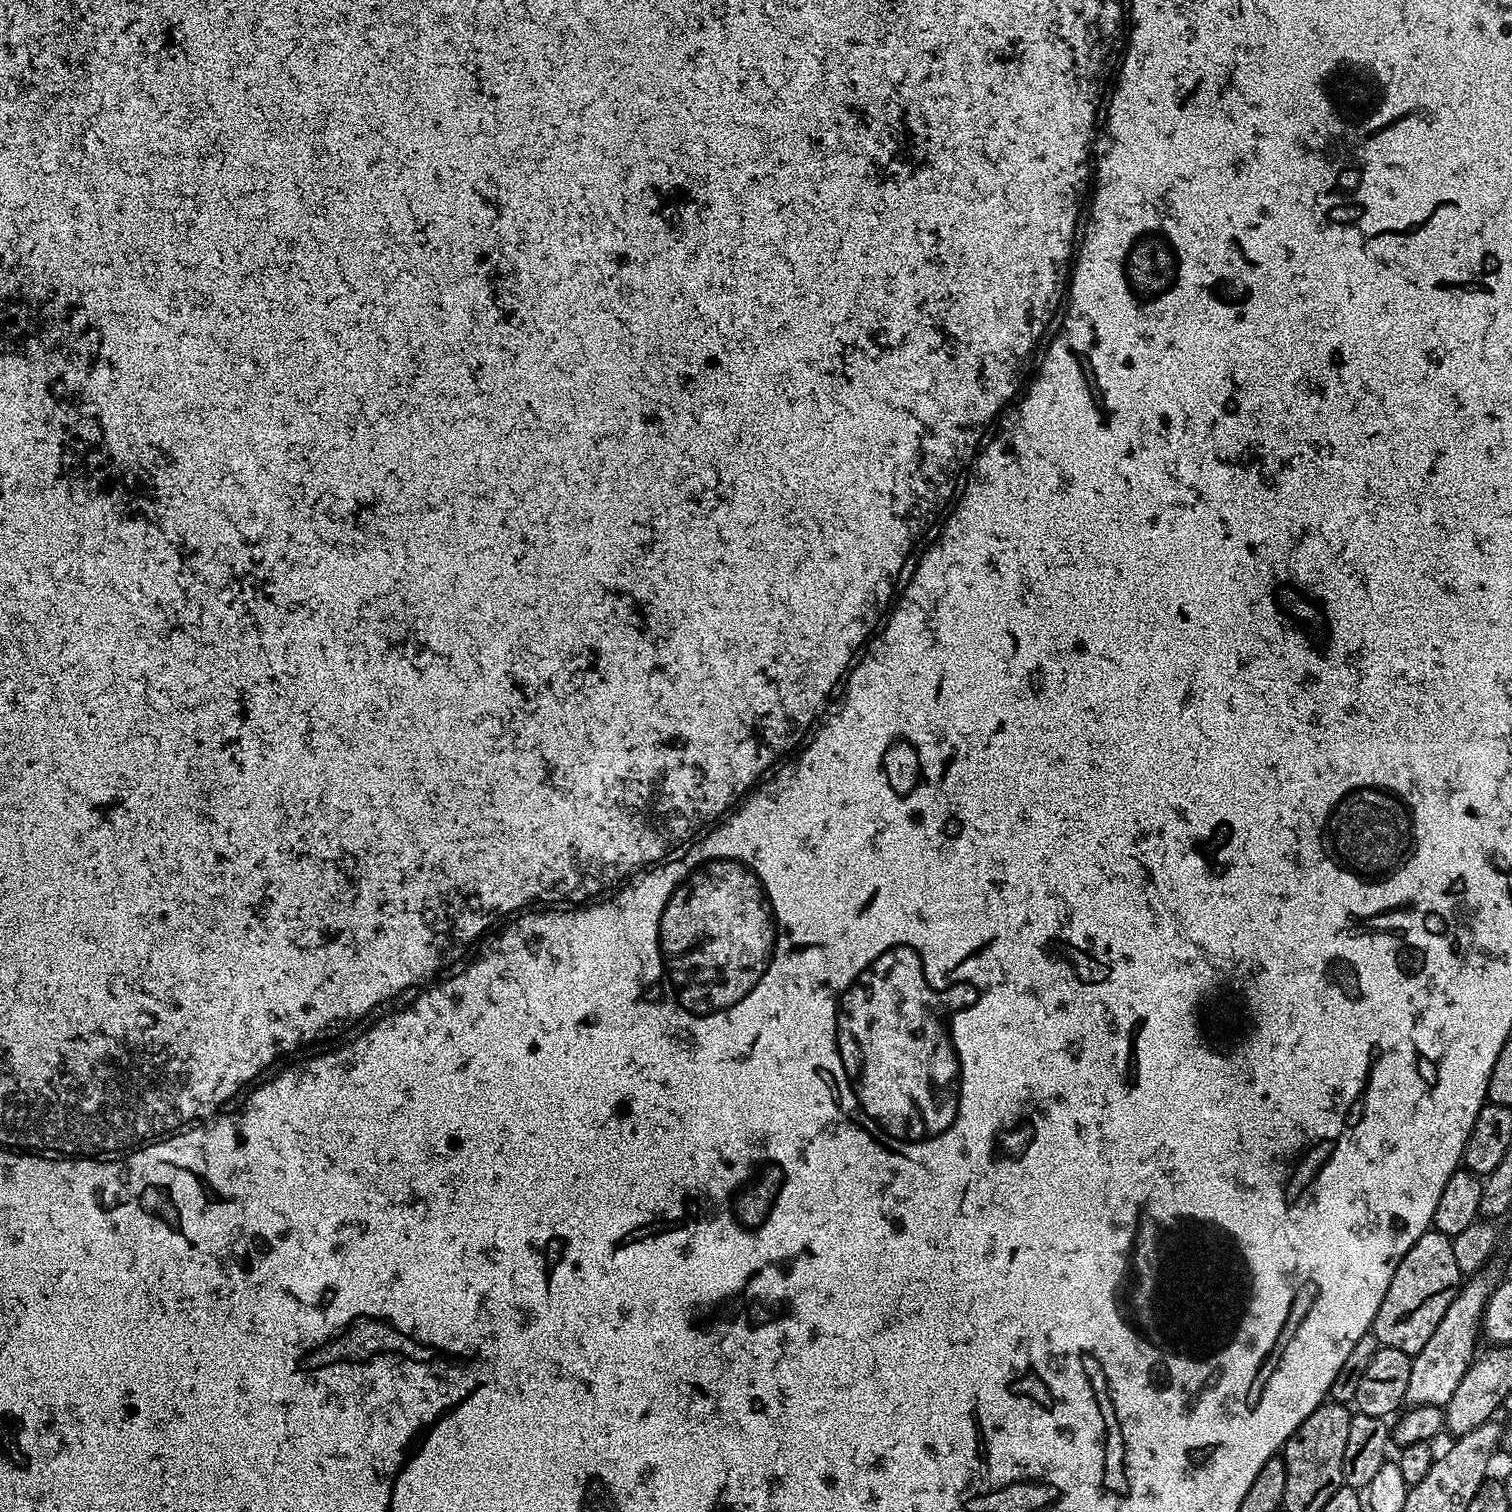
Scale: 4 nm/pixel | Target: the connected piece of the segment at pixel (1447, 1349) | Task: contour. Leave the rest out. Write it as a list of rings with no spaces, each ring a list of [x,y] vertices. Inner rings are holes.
[[[1472,1274],[1463,1281],[1460,1293],[1450,1302],[1450,1310],[1438,1322],[1438,1330],[1430,1334],[1430,1342],[1422,1346],[1418,1355],[1412,1357],[1410,1366],[1410,1386],[1406,1386],[1405,1401],[1409,1405],[1429,1404],[1447,1406],[1458,1390],[1458,1382],[1466,1374],[1469,1364],[1477,1355],[1476,1336],[1481,1335],[1484,1307],[1492,1297],[1493,1281],[1488,1281],[1484,1274]]]

